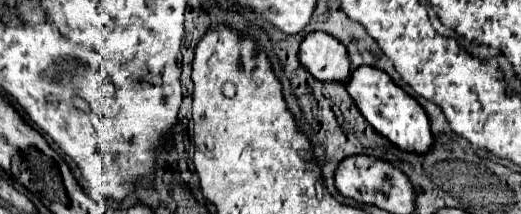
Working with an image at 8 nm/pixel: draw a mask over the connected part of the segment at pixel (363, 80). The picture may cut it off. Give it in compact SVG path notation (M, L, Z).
M358 66L350 74L346 90L360 108L362 116L370 122L370 126L378 134L386 136L398 148L408 152L426 152L426 148L432 144L432 132L424 108L412 96L408 96L400 86L396 86L386 72L374 66Z

